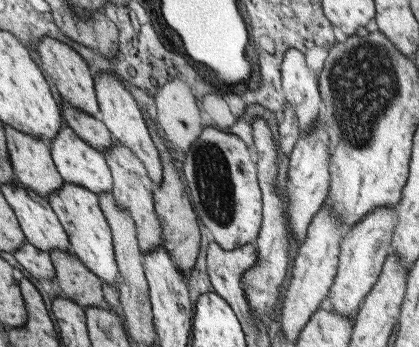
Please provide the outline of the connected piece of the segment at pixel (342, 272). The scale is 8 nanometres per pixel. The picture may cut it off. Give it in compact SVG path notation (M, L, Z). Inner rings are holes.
M379 207L351 226L351 230L341 239L337 272L333 277L323 305L341 316L355 317L359 302L373 290L378 282L385 260L390 256L390 238L394 234L397 222L396 210L391 207Z

